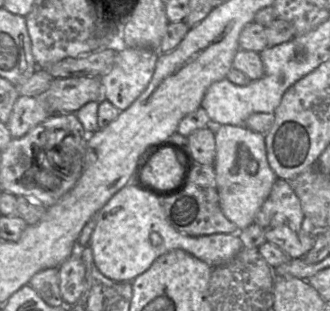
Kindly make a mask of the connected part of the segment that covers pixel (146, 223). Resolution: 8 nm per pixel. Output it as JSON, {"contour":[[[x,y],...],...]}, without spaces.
{"contour":[[[130,182],[97,212],[96,227],[89,246],[99,271],[115,282],[132,282],[147,271],[159,256],[175,249],[184,250],[212,267],[227,263],[243,249],[238,234],[192,237],[180,233],[168,222],[162,201]]]}

